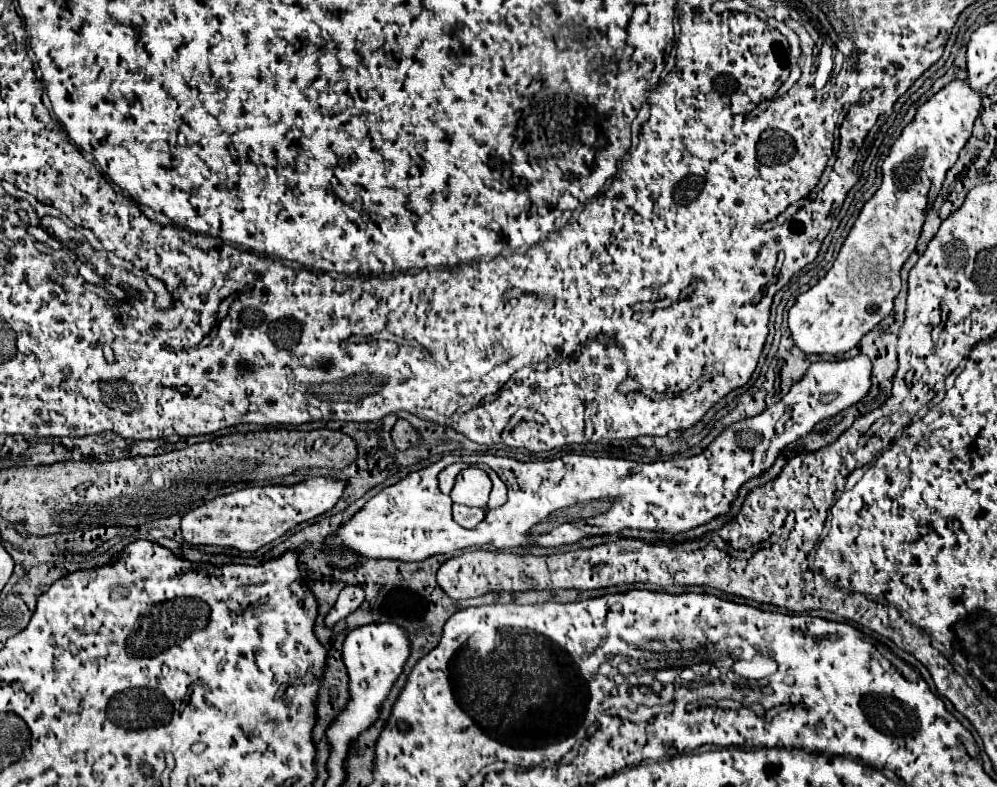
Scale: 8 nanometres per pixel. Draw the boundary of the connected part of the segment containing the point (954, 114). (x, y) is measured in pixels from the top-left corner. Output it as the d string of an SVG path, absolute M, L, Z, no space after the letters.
M951 80L937 94L933 94L925 104L917 108L915 118L903 128L901 136L893 142L889 156L883 162L883 184L875 196L865 202L857 222L853 224L849 236L845 238L833 268L805 294L801 294L789 308L789 330L797 348L805 354L843 354L849 352L867 332L871 332L889 312L893 310L893 300L901 290L899 270L915 250L915 244L925 222L925 214L935 202L947 170L957 162L961 148L967 144L973 122L981 108L981 94L967 86L967 80Z

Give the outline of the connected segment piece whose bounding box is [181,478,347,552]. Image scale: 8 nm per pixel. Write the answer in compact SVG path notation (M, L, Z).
M311 478L295 486L257 486L237 490L190 510L181 520L181 534L191 546L221 546L255 552L297 524L331 510L341 498L345 484L345 480Z

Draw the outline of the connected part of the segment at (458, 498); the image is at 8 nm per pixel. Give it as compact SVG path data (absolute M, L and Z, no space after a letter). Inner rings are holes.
M467 466L457 476L455 488L451 490L451 498L455 504L485 508L489 492L491 492L491 480L487 472L477 466Z

